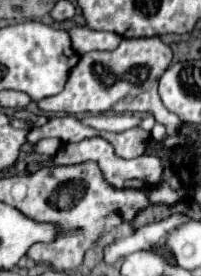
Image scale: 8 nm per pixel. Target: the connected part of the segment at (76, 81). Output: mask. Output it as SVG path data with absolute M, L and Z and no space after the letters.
M142 37L142 39L122 39L120 47L114 51L90 51L84 53L70 69L70 77L62 93L54 97L44 97L38 101L38 107L46 113L152 113L158 123L162 123L170 135L178 133L182 121L176 115L170 115L162 105L158 95L158 79L172 61L172 51L160 41L160 37Z

